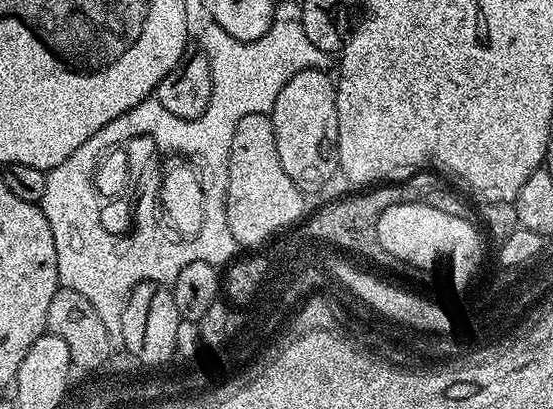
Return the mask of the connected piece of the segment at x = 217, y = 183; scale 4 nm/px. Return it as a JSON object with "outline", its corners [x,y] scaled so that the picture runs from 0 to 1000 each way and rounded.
{"outline":[[[506,42],[490,56],[486,78],[479,78],[479,88],[456,103],[438,103],[414,88],[414,78],[407,78],[407,68],[387,59],[376,61],[376,73],[367,83],[363,120],[378,147],[378,166],[385,186],[385,225],[378,235],[378,254],[371,264],[371,274],[363,274],[363,284],[322,289],[313,284],[313,274],[291,264],[291,254],[278,235],[269,237],[255,254],[242,259],[231,279],[212,284],[212,293],[190,303],[190,313],[183,313],[168,333],[161,333],[161,342],[154,342],[154,352],[146,352],[146,362],[139,362],[139,372],[132,372],[132,381],[125,381],[125,391],[110,391],[110,401],[103,401],[103,411],[83,418],[81,479],[74,496],[74,511],[81,538],[89,538],[89,557],[96,567],[96,597],[103,597],[107,694],[118,704],[132,704],[132,714],[146,714],[146,724],[154,724],[154,733],[161,733],[161,743],[168,743],[175,773],[183,773],[183,792],[190,792],[190,812],[197,817],[197,829],[206,829],[213,841],[222,834],[219,822],[222,746],[230,741],[237,707],[248,694],[257,689],[315,694],[320,675],[327,675],[327,655],[335,655],[335,645],[369,641],[391,655],[403,655],[427,628],[429,594],[421,567],[414,567],[414,538],[410,535],[410,413],[414,411],[414,372],[421,362],[421,323],[429,313],[429,293],[459,279],[488,281],[494,254],[501,244],[501,225],[508,225],[508,215],[515,215],[515,205],[523,205],[523,196],[530,196],[530,186],[537,186],[537,176],[591,171],[597,164],[597,152],[599,159],[602,152],[600,134],[580,127],[580,117],[573,117],[559,100],[559,88],[552,88],[552,68],[544,68],[541,51],[532,42],[510,44]]]}

